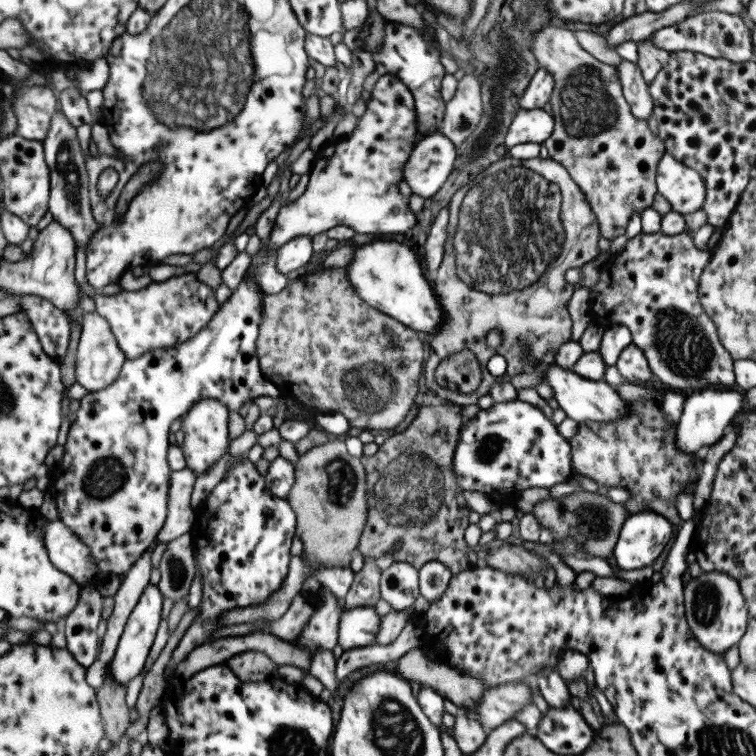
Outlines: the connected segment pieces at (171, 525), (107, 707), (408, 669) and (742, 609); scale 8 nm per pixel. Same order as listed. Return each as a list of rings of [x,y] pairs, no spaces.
[[[188,466],[171,471],[168,514],[164,526],[156,536],[159,542],[170,542],[188,533],[193,526],[196,512],[190,506],[190,501],[196,477],[197,474]]]
[[[111,662],[107,666],[104,682],[97,691],[97,700],[103,720],[105,736],[112,745],[117,745],[130,724],[126,705],[127,688],[124,688],[111,673]]]
[[[420,647],[407,652],[402,658],[395,662],[390,662],[388,667],[392,666],[392,670],[396,671],[401,677],[407,678],[410,682],[418,682],[420,687],[432,688],[436,694],[440,694],[442,698],[446,698],[456,706],[463,708],[467,714],[480,703],[484,696],[485,682],[478,677],[467,675],[461,668],[451,667],[442,662],[428,661],[422,654]]]
[[[703,571],[683,588],[686,621],[696,640],[704,648],[721,655],[739,644],[748,628],[749,616],[738,582],[724,572]]]

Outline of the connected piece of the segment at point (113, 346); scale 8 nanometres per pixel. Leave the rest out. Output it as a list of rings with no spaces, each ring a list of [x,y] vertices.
[[[84,312],[81,324],[81,336],[78,346],[76,346],[78,354],[76,354],[75,376],[78,384],[93,393],[110,386],[118,378],[126,356],[117,345],[107,320],[98,313]]]

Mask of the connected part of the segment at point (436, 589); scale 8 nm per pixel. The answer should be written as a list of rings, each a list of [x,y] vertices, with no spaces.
[[[426,562],[419,569],[419,595],[430,603],[440,601],[448,589],[448,583],[452,581],[452,576],[452,572],[442,562]]]

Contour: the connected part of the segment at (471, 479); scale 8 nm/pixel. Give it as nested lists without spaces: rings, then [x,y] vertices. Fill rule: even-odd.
[[[516,399],[512,402],[495,402],[488,410],[480,409],[480,412],[476,414],[474,418],[470,418],[468,422],[462,425],[462,432],[459,433],[459,439],[454,449],[453,456],[453,471],[456,475],[458,486],[464,490],[482,490],[484,492],[490,492],[492,488],[512,488],[516,492],[522,492],[534,487],[546,487],[551,488],[555,484],[560,484],[568,480],[568,478],[573,474],[572,459],[571,459],[571,446],[570,442],[567,441],[561,434],[559,434],[556,425],[552,423],[552,420],[548,419],[544,412],[532,405],[531,403],[520,401]]]

